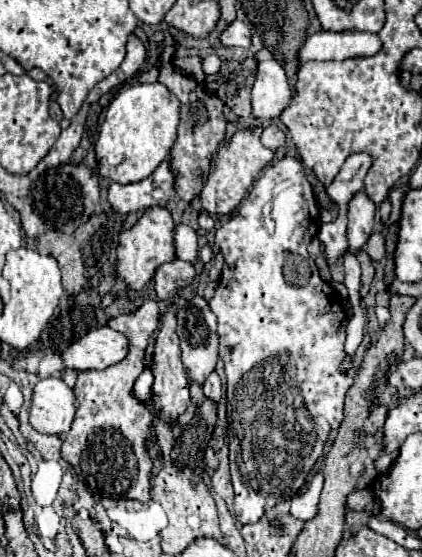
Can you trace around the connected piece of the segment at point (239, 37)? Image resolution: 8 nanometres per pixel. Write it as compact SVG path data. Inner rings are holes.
M233 20L223 32L221 32L221 44L223 46L241 46L249 48L251 46L251 30L245 26L241 20Z

